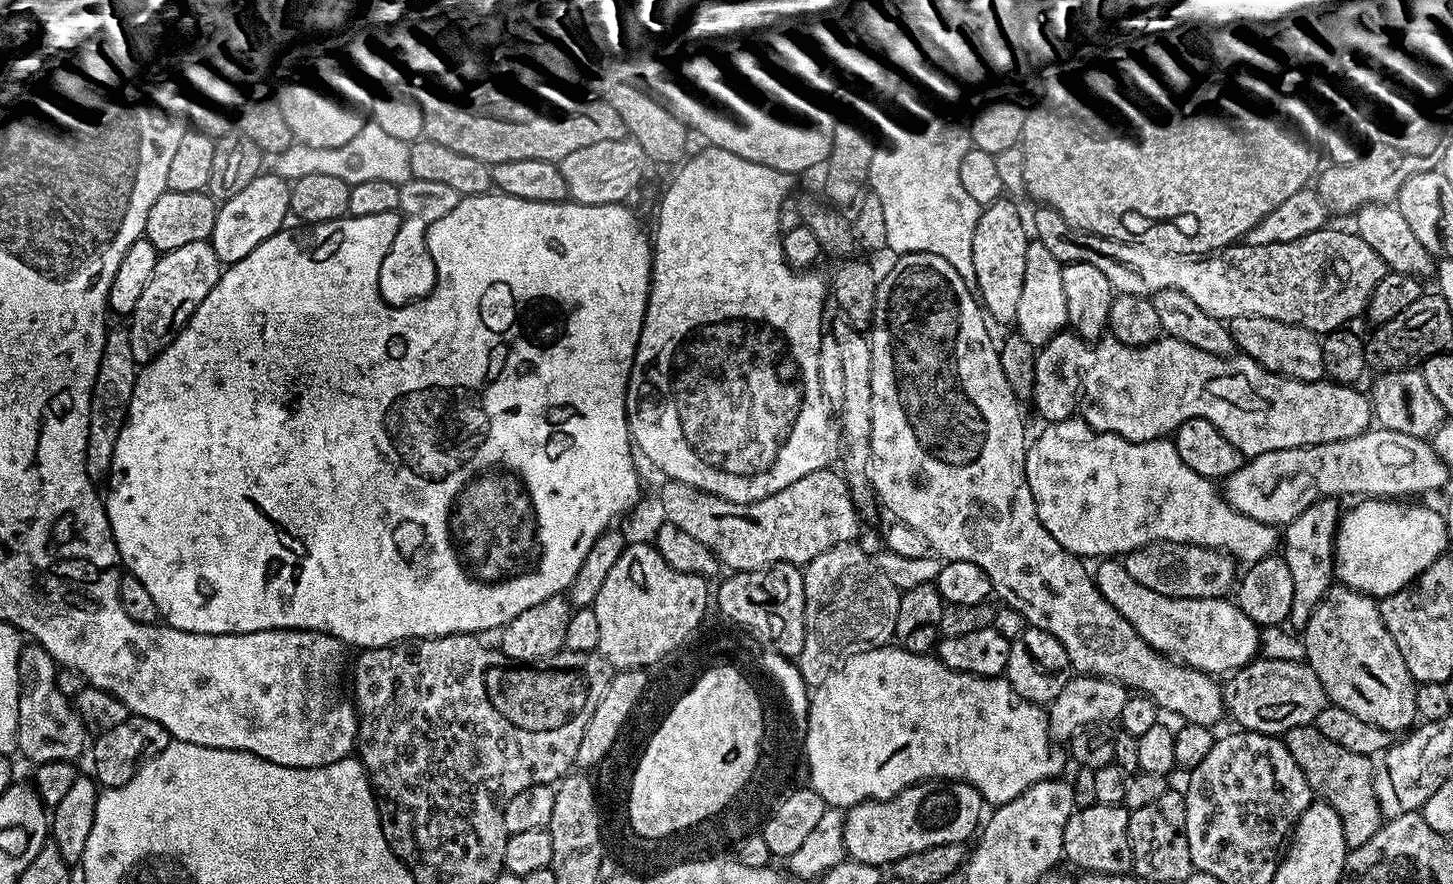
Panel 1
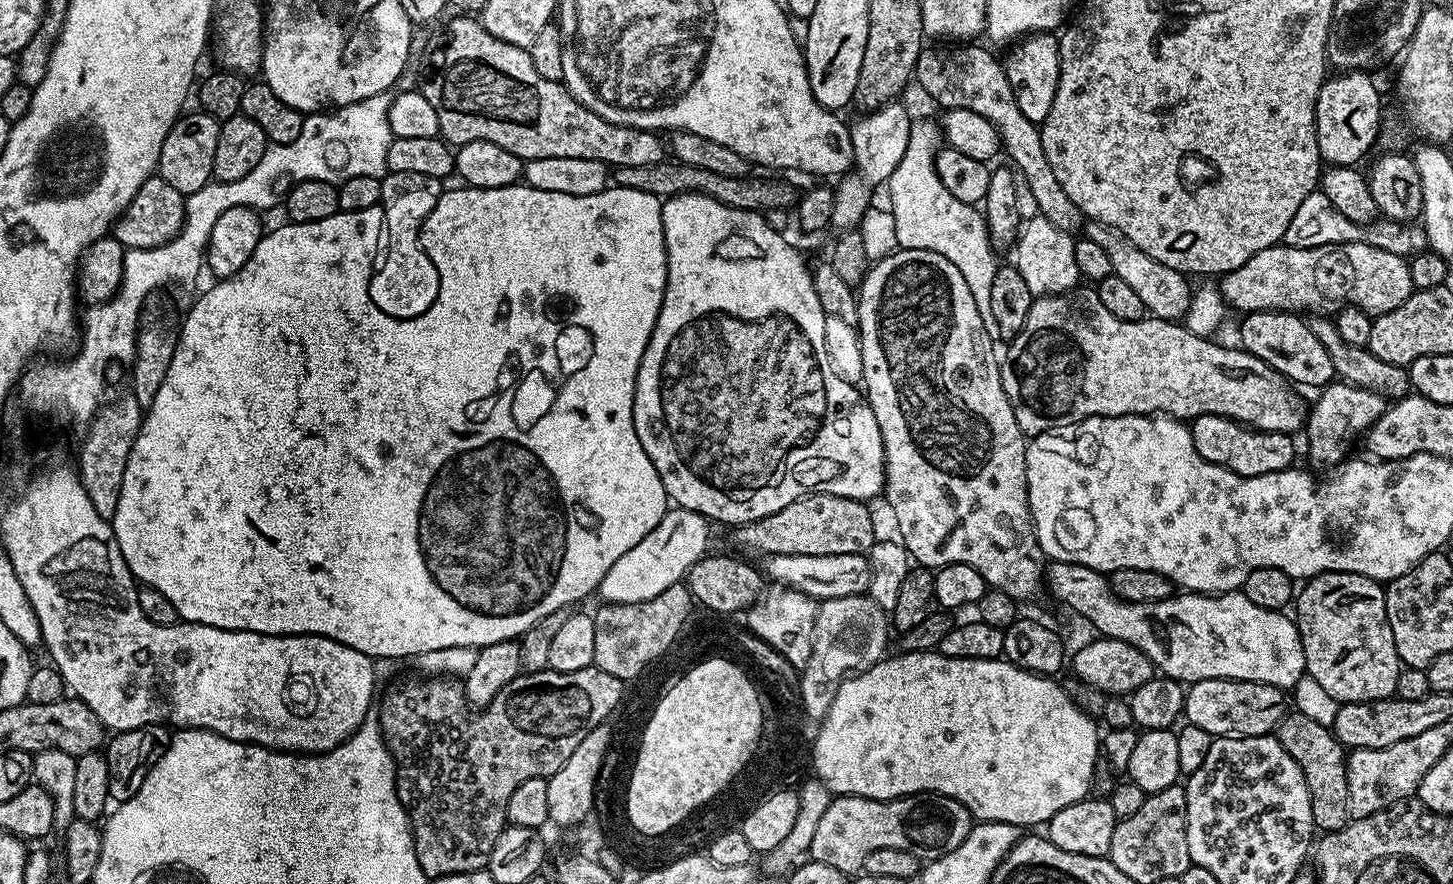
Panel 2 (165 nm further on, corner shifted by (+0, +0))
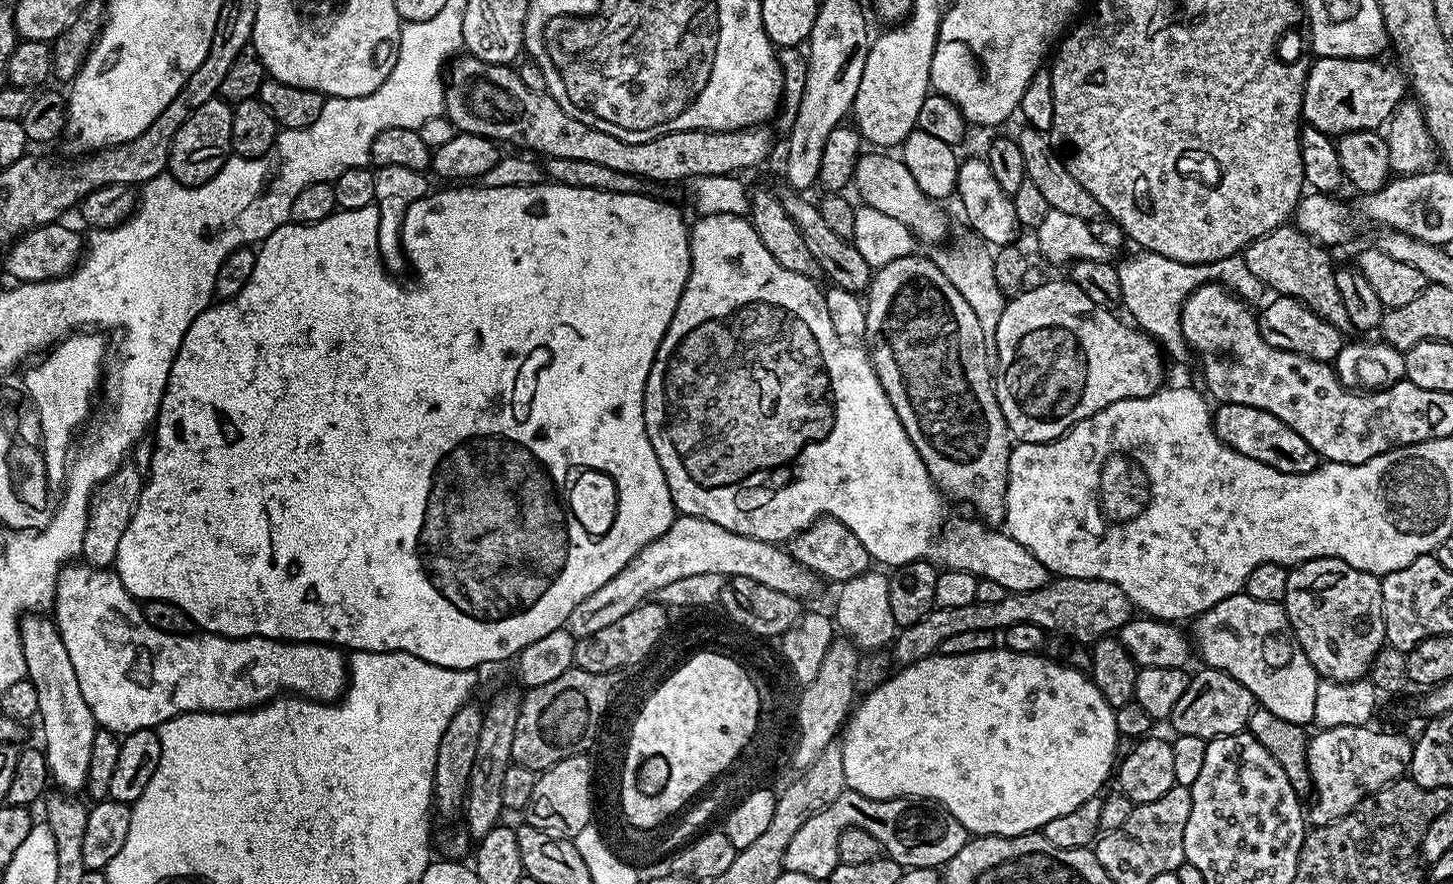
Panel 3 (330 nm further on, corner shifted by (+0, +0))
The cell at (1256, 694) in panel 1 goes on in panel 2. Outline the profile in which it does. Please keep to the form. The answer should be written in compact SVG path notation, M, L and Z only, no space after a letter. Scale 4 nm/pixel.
M1203 680L1187 689L1182 716L1187 723L1206 730L1214 738L1221 736L1229 736L1230 738L1266 736L1275 729L1276 725L1286 715L1284 696L1286 696L1285 689L1275 688L1269 684L1246 682L1245 680Z

